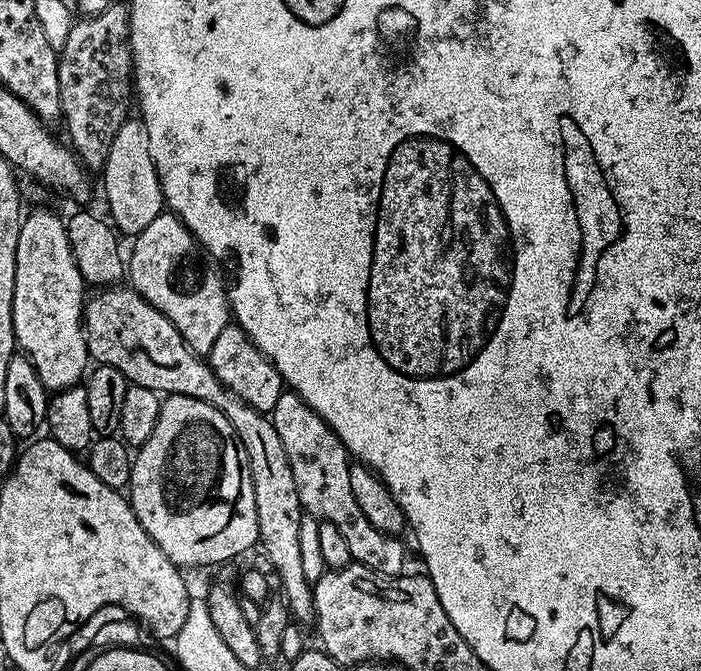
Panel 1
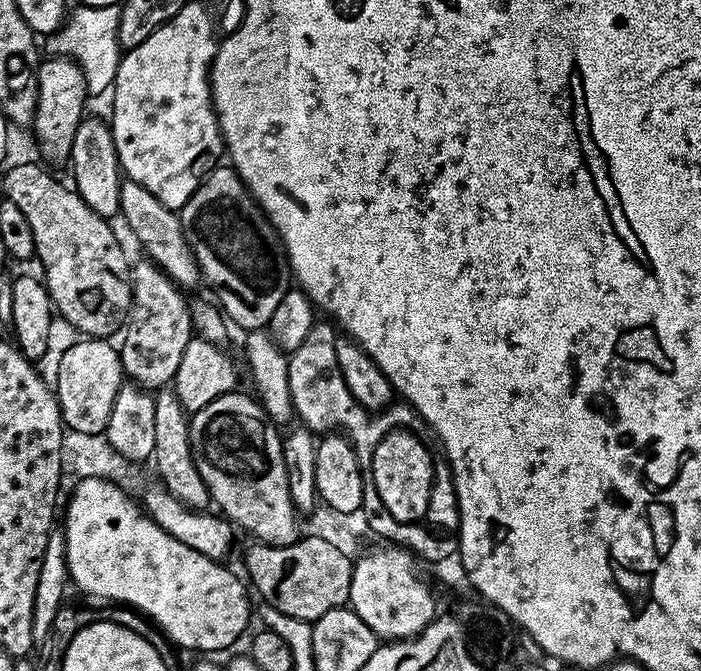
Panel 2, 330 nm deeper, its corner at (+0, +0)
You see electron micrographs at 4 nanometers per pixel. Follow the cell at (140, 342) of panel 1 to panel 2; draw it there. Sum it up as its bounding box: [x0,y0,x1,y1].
[3,164,132,338]

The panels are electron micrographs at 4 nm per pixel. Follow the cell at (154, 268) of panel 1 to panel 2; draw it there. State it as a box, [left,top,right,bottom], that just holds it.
[178,166,293,330]

